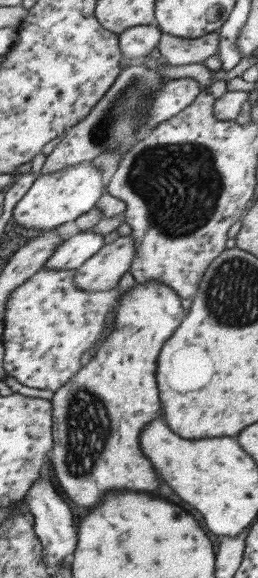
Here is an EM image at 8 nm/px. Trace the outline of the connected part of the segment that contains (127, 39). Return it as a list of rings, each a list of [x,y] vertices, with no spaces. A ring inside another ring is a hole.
[[[155,24],[131,26],[118,36],[124,59],[145,57],[161,42],[163,32]]]

